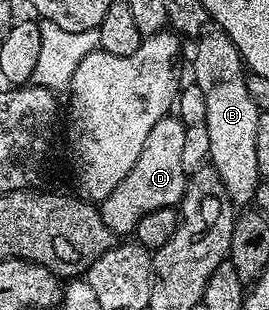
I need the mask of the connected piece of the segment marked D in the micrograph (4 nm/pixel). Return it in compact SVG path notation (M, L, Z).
M176 115L164 116L147 134L147 142L143 142L143 150L139 153L139 162L131 166L131 174L107 194L105 200L100 201L103 222L114 234L121 232L136 233L139 218L151 214L151 210L177 208L185 193L187 173L183 170L183 134L186 124Z

